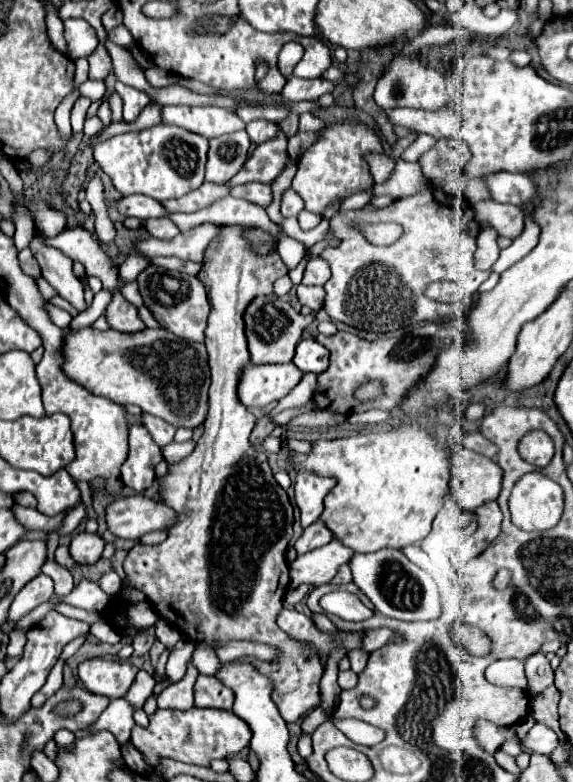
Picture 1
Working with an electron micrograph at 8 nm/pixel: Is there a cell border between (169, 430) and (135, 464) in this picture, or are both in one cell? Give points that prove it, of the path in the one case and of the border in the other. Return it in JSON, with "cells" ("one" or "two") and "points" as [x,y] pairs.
{"cells":"two","points":[[143,425],[146,427],[146,430],[150,433],[152,440],[154,440],[154,442],[161,449]]}

